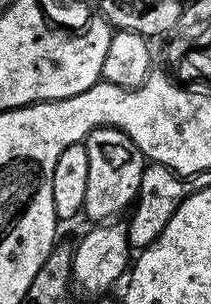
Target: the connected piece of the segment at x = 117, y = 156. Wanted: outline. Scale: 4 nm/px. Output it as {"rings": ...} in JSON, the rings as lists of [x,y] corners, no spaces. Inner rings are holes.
{"rings":[[[98,127],[84,140],[88,153],[88,181],[82,194],[82,211],[90,221],[110,221],[138,198],[140,181],[147,165],[142,150],[123,131]]]}

